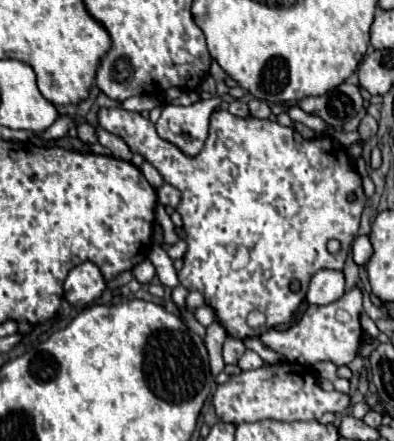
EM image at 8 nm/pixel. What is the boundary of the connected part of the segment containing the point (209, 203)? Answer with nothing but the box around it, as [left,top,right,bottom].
[98,107,366,337]

